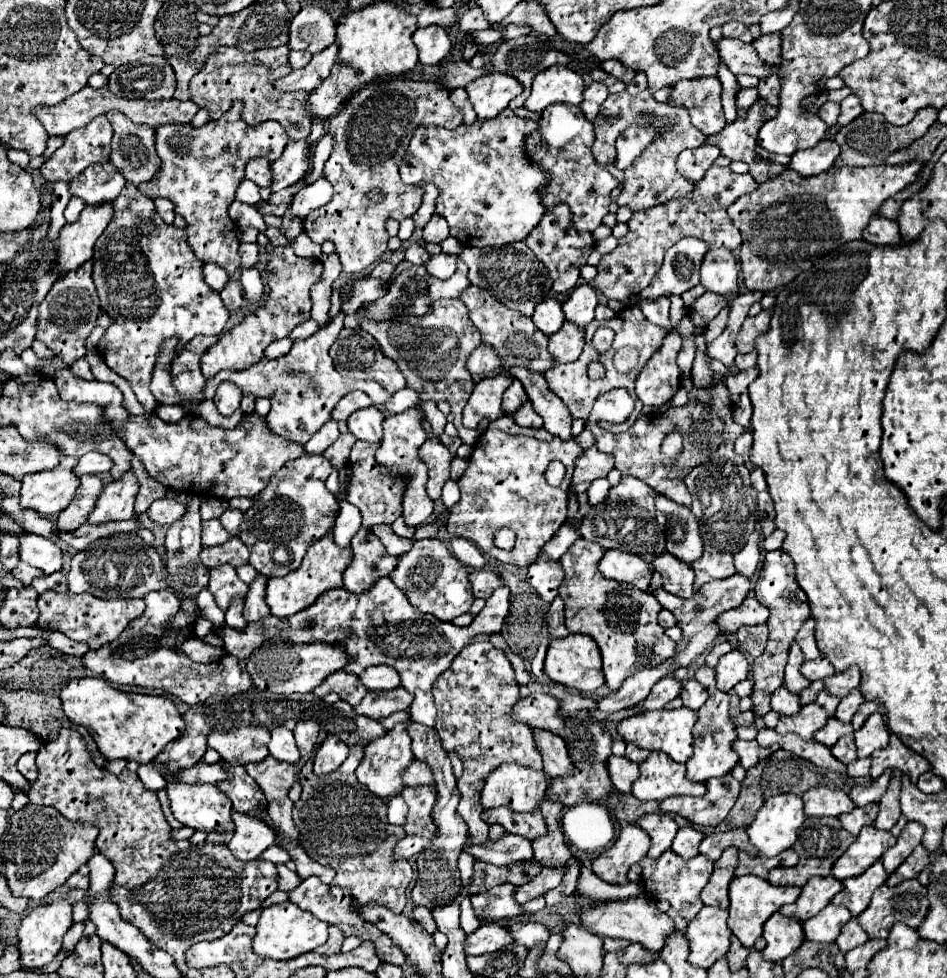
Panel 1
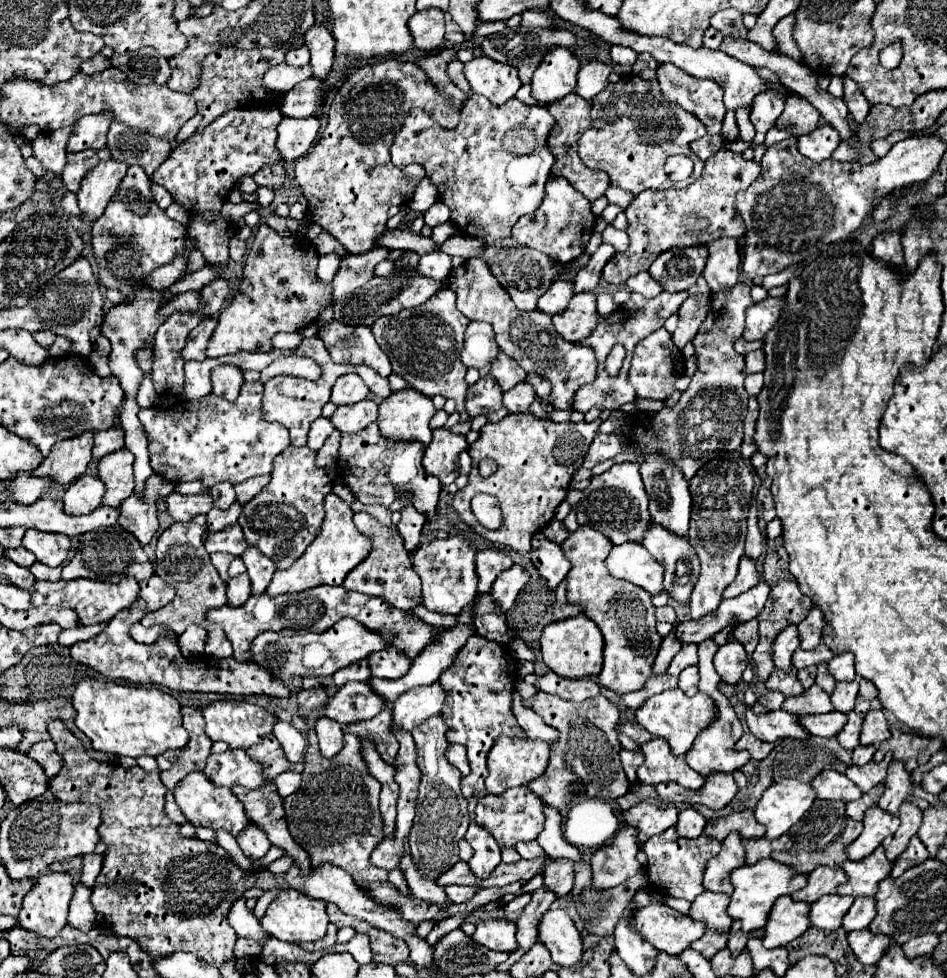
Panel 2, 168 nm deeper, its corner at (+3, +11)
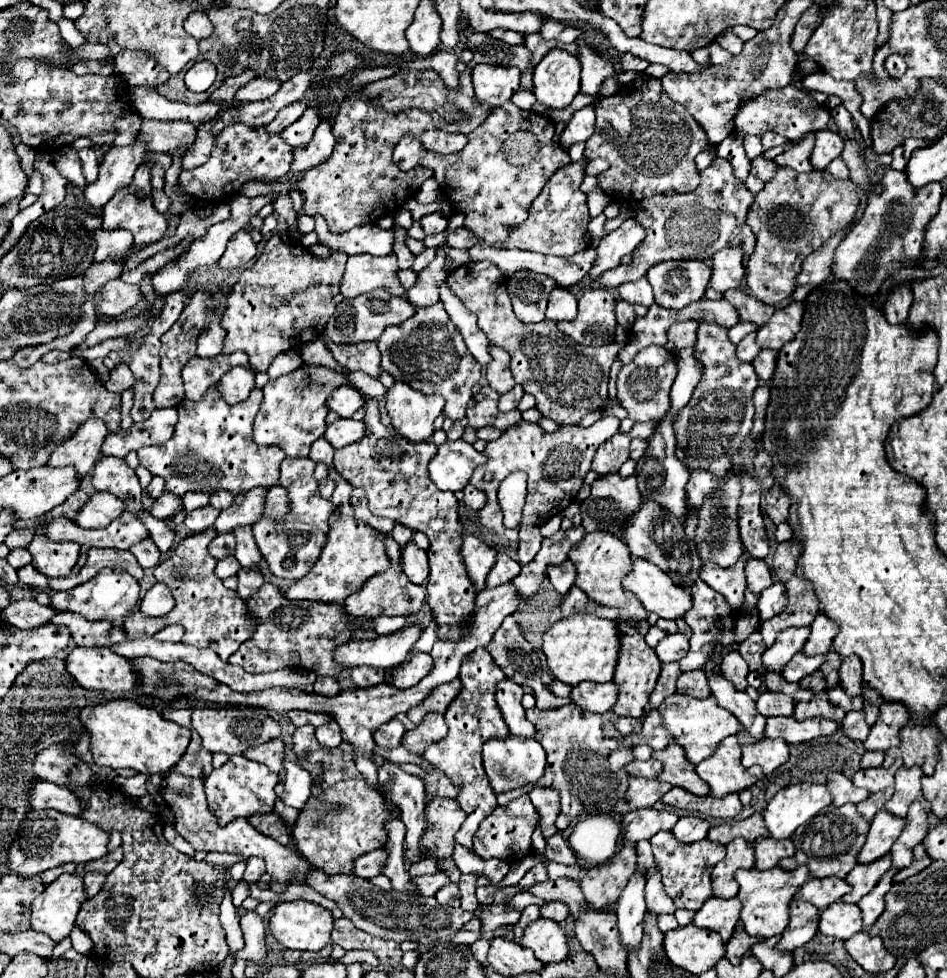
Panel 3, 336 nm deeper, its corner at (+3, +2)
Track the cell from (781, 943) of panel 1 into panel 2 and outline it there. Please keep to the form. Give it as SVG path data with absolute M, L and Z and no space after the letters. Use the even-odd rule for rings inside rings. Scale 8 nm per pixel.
M781 896L765 926L765 948L779 948L799 938L811 926L809 910L807 902L795 902L791 896Z

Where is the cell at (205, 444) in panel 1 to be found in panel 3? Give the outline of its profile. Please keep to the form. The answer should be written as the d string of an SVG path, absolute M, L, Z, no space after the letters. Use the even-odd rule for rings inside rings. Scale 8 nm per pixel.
M209 387L205 397L197 403L183 401L179 409L179 421L175 433L165 445L153 445L139 449L141 465L151 473L165 479L165 489L183 497L187 491L213 493L227 489L235 495L247 493L255 487L277 485L279 465L285 453L275 445L257 445L253 441L253 419L263 401L263 391L253 389L249 399L237 405L227 405L223 397Z

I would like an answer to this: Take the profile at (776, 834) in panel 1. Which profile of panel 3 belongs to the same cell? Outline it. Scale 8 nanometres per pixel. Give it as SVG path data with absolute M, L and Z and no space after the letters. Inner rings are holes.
M787 785L765 807L765 827L769 829L773 839L789 839L799 825L807 823L829 803L831 795L825 785Z

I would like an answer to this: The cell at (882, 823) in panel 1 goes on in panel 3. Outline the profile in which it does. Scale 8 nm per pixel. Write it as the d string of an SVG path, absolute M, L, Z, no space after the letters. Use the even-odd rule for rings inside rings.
M901 767L895 773L895 793L893 797L885 803L885 809L897 817L905 817L907 809L913 801L919 801L924 809L931 812L931 805L923 799L921 793L921 777L923 771L919 767Z

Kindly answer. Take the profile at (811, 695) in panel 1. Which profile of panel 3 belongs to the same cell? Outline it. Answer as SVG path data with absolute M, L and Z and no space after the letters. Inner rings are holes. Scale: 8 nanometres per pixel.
M815 671L815 673L811 673L809 677L801 679L799 685L801 685L803 689L809 689L809 691L813 691L813 693L819 693L819 691L825 689L825 679L823 679L823 675L821 675L819 671Z

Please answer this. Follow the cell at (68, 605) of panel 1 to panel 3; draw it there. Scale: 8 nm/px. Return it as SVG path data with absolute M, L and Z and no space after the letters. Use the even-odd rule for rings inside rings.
M103 569L97 577L93 577L91 581L77 585L69 591L55 591L51 597L51 605L57 611L73 611L83 615L87 621L121 621L125 619L137 605L139 601L139 581L129 577L129 573L125 571L111 571L111 569Z

